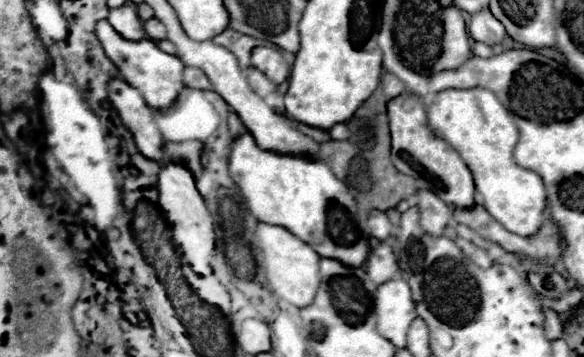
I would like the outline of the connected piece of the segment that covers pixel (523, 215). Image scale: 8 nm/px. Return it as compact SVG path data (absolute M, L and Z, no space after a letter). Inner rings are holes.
M480 87L468 91L442 91L436 103L428 105L428 123L438 137L446 139L460 153L474 177L478 201L488 213L510 233L520 237L536 235L544 221L546 189L536 171L516 165L512 153L518 145L520 129L496 95Z

